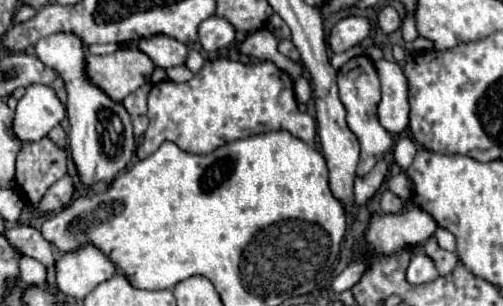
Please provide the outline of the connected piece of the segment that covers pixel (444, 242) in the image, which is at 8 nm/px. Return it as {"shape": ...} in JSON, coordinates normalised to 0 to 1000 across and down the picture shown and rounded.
{"shape":[[[871,745],[863,771],[867,771],[871,797],[875,797],[883,817],[891,817],[891,824],[903,824],[903,817],[907,817],[907,784],[903,784],[903,771],[899,771],[887,745]]]}

